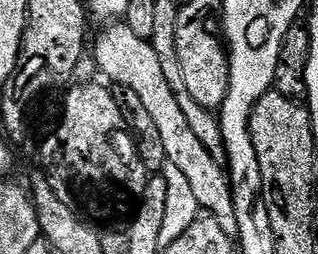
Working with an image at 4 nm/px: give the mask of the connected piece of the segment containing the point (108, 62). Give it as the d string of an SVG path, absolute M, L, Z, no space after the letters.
M112 22L105 28L108 29L96 40L94 64L98 72L105 76L105 81L112 80L108 82L130 86L130 90L138 94L138 99L146 105L146 114L150 114L150 118L154 118L154 126L158 126L158 144L161 149L164 147L167 162L182 170L183 177L194 190L199 207L207 215L218 218L218 226L222 226L228 236L235 238L238 234L238 218L234 218L232 186L228 173L208 153L206 146L198 142L194 130L190 130L190 122L186 122L176 95L166 82L166 74L162 74L162 65L158 62L158 54L154 54L151 40L138 38L138 34L134 34L134 30L130 30L130 26L123 22Z

